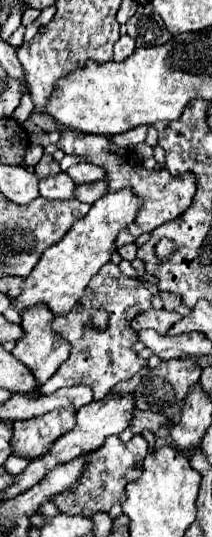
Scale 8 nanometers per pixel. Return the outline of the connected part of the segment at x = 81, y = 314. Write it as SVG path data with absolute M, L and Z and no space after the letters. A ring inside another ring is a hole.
M114 262L104 264L96 276L102 278L90 280L86 296L80 304L76 304L68 314L56 316L52 322L54 332L64 336L72 344L72 350L68 360L64 360L64 364L40 386L40 394L54 394L64 386L84 384L92 388L94 400L102 400L118 382L130 380L148 364L138 356L138 352L132 350L138 342L138 332L132 330L130 320L152 308L152 292L142 284L142 280L126 278ZM92 310L108 312L108 326L104 330L92 324Z

